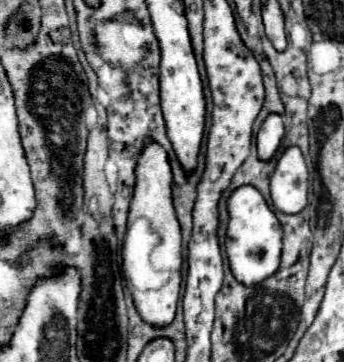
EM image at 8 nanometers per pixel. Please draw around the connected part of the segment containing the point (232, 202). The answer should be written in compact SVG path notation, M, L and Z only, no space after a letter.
M242 185L230 193L228 201L228 231L226 231L226 255L234 277L242 285L256 285L262 279L276 273L282 251L282 227L276 215L266 205L256 187Z

